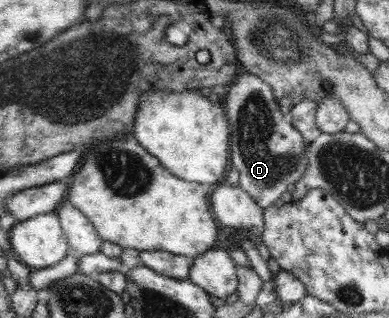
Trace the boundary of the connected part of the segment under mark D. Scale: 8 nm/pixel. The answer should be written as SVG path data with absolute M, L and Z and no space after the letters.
M242 72L238 76L227 88L222 103L227 108L227 120L231 124L231 166L238 173L238 185L245 189L260 207L273 206L284 195L286 187L296 183L308 169L305 135L298 131L289 116L280 113L280 105L272 86L250 73Z

